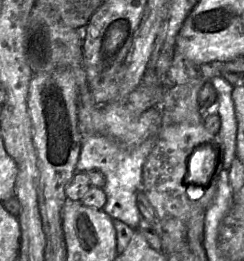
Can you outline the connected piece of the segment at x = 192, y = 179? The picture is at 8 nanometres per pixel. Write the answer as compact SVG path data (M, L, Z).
M201 145L191 154L185 182L188 185L208 186L217 173L219 155L212 145Z

